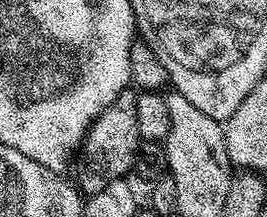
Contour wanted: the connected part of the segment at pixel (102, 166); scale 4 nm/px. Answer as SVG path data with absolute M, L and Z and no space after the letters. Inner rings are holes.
M128 87L101 111L101 115L91 126L83 143L79 146L77 164L74 166L78 188L84 194L90 195L103 190L108 183L126 178L127 172L137 165L139 142L141 138L137 131L137 93ZM79 161L79 166L78 165ZM79 180L79 181L78 181Z

